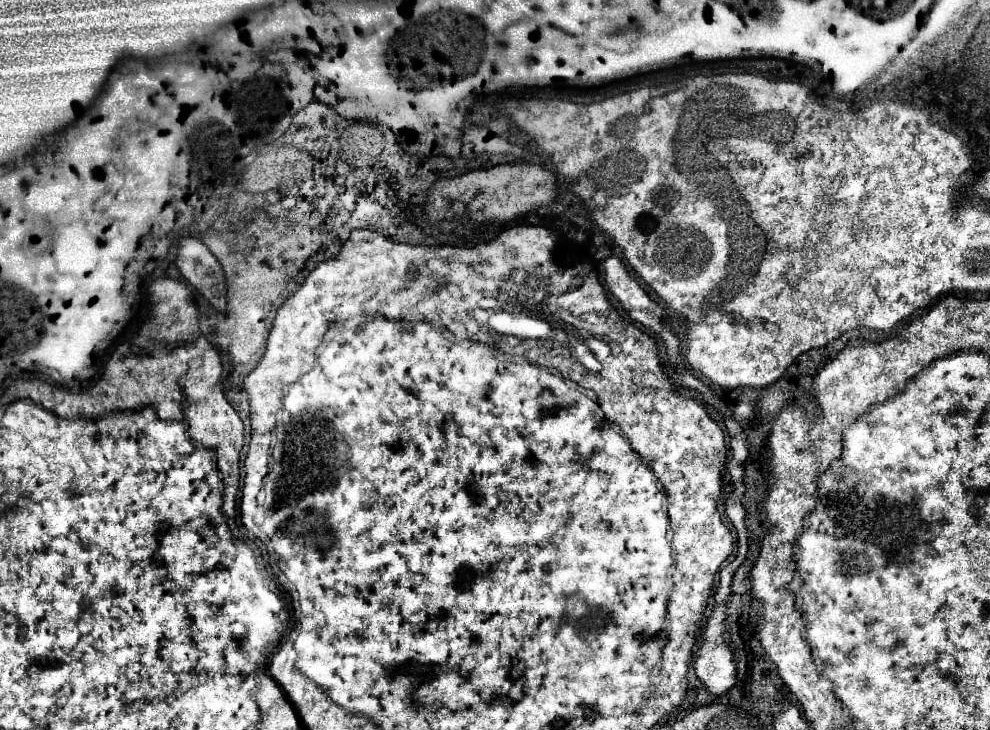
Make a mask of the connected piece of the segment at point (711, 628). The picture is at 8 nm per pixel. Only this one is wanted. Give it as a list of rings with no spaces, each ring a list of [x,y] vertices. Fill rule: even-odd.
[[[738,551],[736,559],[726,565],[722,571],[720,571],[720,587],[716,591],[716,607],[712,611],[712,617],[708,619],[708,627],[706,627],[706,633],[704,633],[704,643],[698,651],[698,657],[696,657],[696,663],[694,663],[694,669],[696,669],[696,675],[698,679],[708,687],[710,693],[714,695],[724,695],[726,691],[730,691],[734,685],[736,685],[736,663],[734,663],[734,657],[732,657],[732,649],[730,649],[730,635],[728,635],[728,625],[726,625],[726,617],[728,617],[728,603],[730,603],[730,585],[732,585],[732,573],[736,573],[736,569],[742,565],[746,553]]]

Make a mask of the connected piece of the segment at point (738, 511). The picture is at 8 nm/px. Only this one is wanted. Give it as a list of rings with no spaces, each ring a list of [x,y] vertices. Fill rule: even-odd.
[[[732,491],[726,501],[726,515],[730,517],[730,521],[734,523],[736,529],[746,529],[746,525],[744,525],[746,509],[742,505],[742,499],[744,499],[744,491]]]

